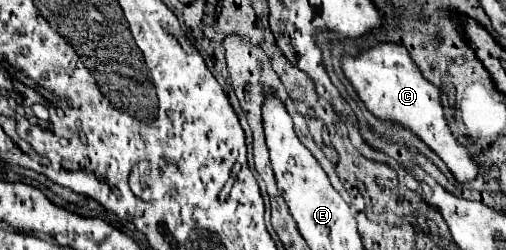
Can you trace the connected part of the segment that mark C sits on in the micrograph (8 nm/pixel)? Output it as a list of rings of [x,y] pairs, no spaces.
[[[382,43],[368,51],[362,51],[358,57],[344,57],[342,69],[348,81],[354,85],[358,97],[366,103],[366,107],[380,119],[398,121],[410,127],[438,157],[448,165],[448,169],[456,175],[460,183],[472,181],[478,175],[478,165],[468,153],[468,149],[454,141],[440,103],[440,93],[434,85],[430,85],[418,67],[414,67],[408,51],[402,45]]]

